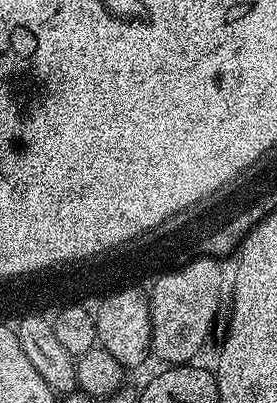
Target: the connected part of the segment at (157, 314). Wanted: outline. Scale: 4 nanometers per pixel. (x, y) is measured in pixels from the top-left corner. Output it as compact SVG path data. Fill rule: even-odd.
M217 258L193 259L189 263L165 270L155 278L155 283L148 287L150 316L152 317L152 341L150 350L153 358L163 359L166 365L186 365L202 351L210 330L214 327L214 318L218 315L218 306L222 303L222 271Z

